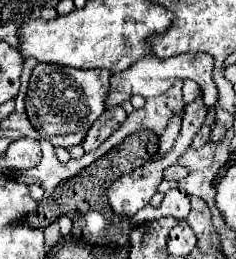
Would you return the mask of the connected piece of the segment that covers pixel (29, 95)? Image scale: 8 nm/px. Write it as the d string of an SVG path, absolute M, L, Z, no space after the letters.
M38 64L32 70L26 90L26 114L30 124L52 146L72 148L82 144L94 120L104 112L104 90L108 90L108 70L80 70L56 64Z

